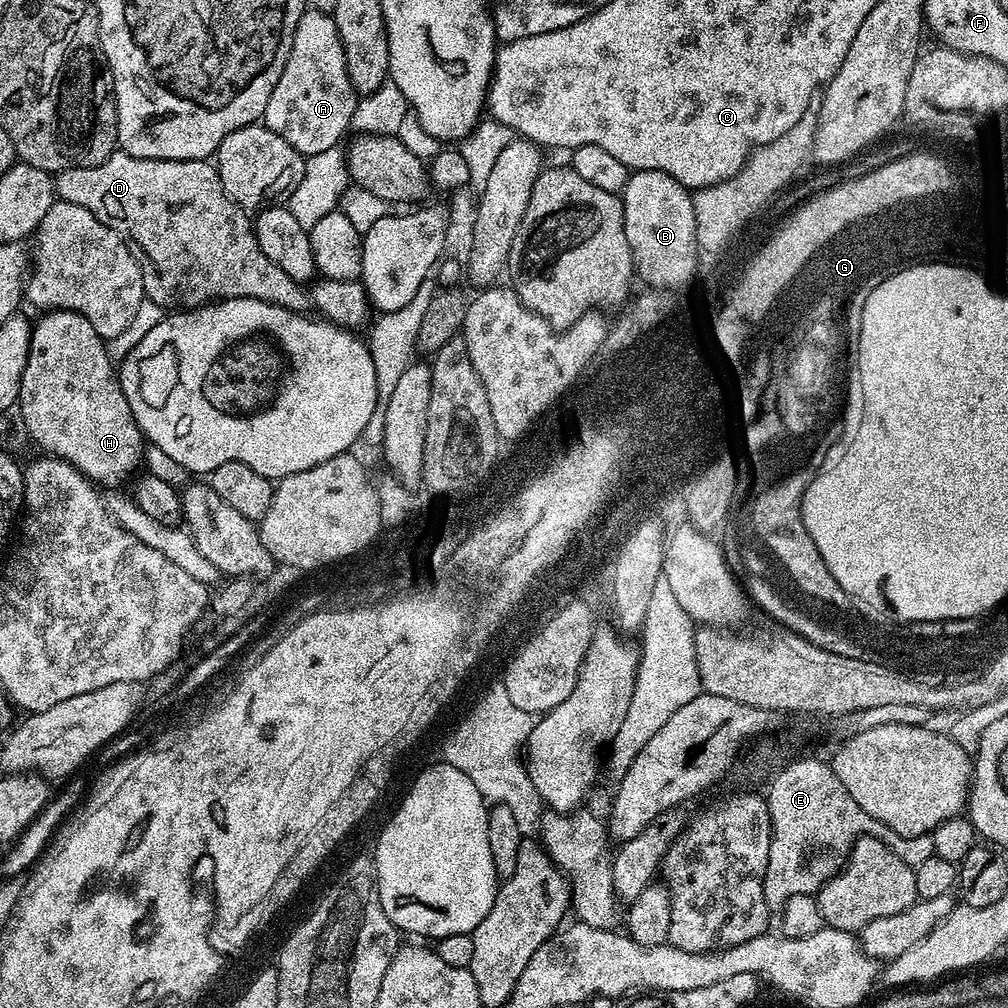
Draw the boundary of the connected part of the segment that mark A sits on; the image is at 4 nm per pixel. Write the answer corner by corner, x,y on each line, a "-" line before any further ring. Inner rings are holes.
309,7
298,18
286,66
270,94
270,102
266,102
264,127
278,134
278,138
286,138
306,158
322,154
322,150
337,147
344,131
352,128
357,99
350,74
346,74
338,26
329,13

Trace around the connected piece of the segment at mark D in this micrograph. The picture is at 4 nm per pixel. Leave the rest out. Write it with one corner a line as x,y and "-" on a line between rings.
117,150
98,166
55,173
54,183
59,199
90,210
98,222
110,226
110,230
127,238
137,249
144,248
156,271
156,276
148,274
144,277
146,296
159,308
191,310
209,302
250,298
264,300
267,304
281,304
292,312
309,311
309,293
305,289
303,292
297,281
278,270
278,266
262,254
253,217
224,193
215,163
208,160
147,160

